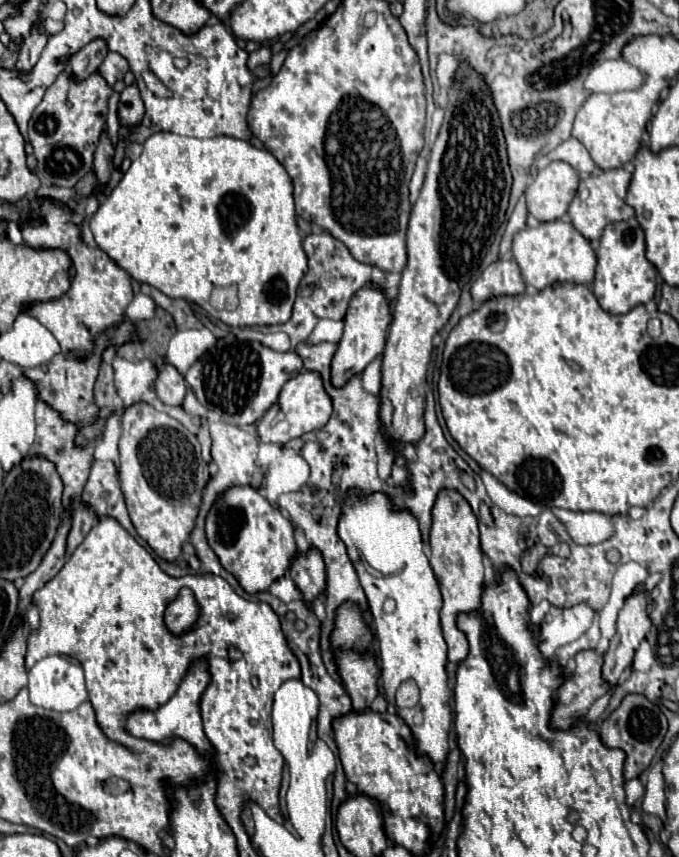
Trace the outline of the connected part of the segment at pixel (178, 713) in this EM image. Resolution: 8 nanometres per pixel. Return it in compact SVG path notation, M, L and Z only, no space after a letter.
M201 657L199 661L191 661L177 693L167 703L163 703L155 711L137 709L135 713L127 715L127 719L125 719L127 733L131 733L133 737L139 737L139 739L145 739L145 741L159 743L159 745L169 745L175 737L181 737L187 743L191 743L195 747L195 751L199 751L201 755L211 755L213 747L203 733L203 723L201 723L201 713L199 713L199 701L201 701L201 695L209 683L211 683L211 673L209 673L207 659Z

